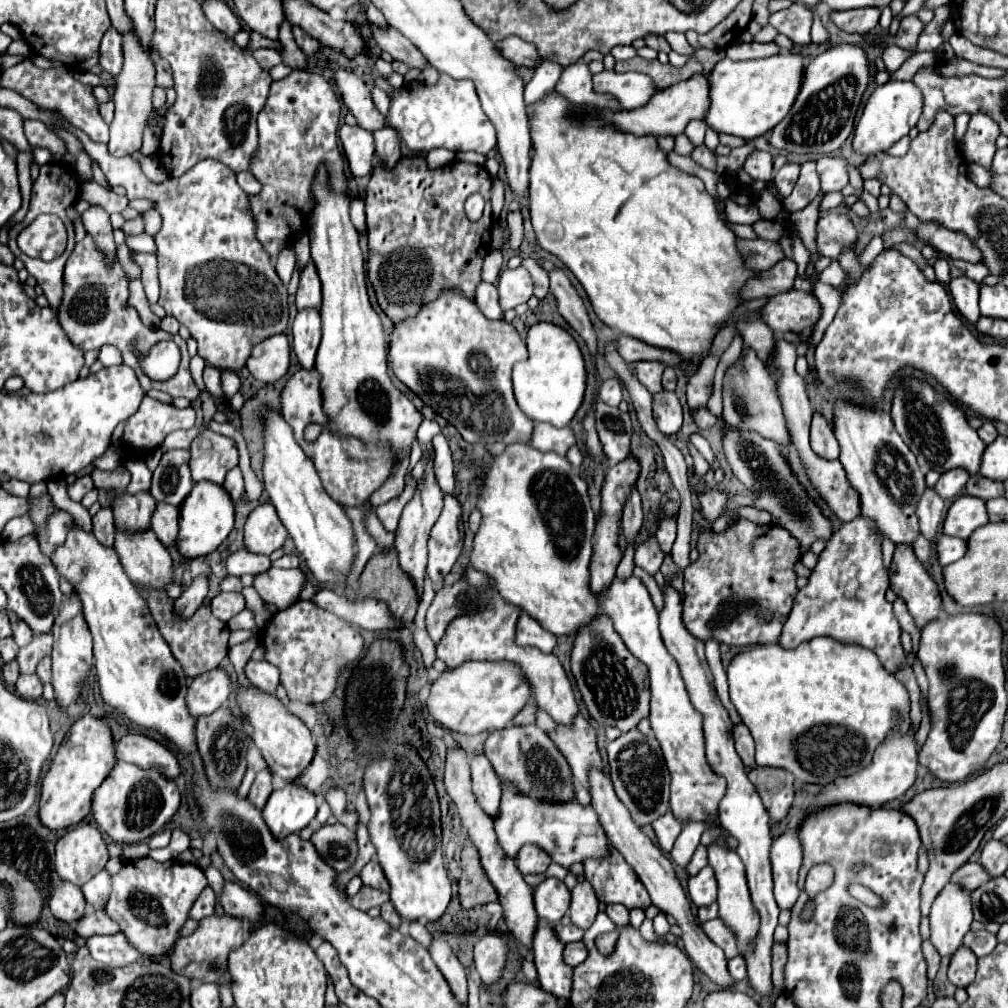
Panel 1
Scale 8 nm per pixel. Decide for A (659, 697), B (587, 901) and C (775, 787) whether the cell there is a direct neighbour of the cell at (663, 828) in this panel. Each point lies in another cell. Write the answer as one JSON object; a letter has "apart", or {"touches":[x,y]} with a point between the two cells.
{"A":{"touches":[676,817]},"B":"apart","C":"apart"}

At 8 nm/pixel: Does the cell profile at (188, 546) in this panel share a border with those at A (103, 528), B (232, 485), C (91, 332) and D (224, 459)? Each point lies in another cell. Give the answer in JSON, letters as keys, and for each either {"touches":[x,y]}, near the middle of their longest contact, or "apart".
{"A":"apart","B":{"touches":[228,492]},"C":"apart","D":{"touches":[209,480]}}

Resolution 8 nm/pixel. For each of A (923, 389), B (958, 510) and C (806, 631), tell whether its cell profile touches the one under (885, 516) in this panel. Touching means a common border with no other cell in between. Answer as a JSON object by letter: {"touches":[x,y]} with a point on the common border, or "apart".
{"A":{"touches":[906,444]},"B":"apart","C":{"touches":[865,519]}}

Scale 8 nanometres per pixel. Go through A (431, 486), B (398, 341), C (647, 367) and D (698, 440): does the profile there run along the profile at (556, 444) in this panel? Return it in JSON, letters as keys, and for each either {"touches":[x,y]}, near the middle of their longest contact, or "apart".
{"A":"apart","B":{"touches":[531,433]},"C":"apart","D":"apart"}

